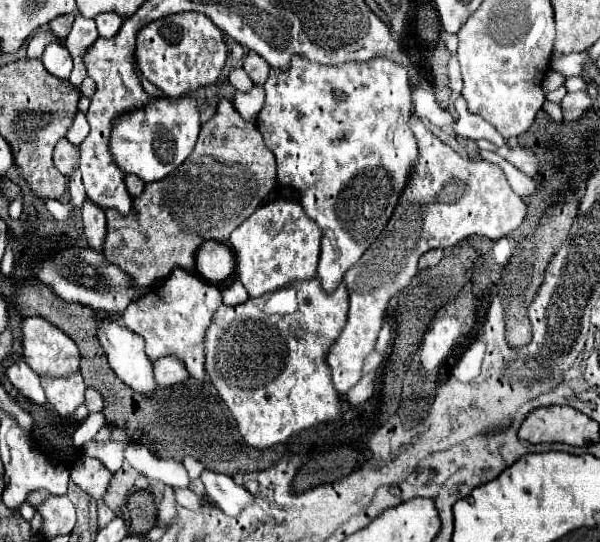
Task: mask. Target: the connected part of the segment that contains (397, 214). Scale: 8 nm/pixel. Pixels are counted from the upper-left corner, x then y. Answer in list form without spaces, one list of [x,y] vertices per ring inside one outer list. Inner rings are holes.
[[[411,116],[411,130],[419,142],[419,162],[413,170],[413,178],[409,180],[411,184],[405,188],[405,194],[401,194],[401,202],[397,204],[389,226],[385,226],[373,246],[361,256],[357,266],[345,274],[349,316],[345,328],[325,358],[331,368],[333,386],[339,394],[347,394],[361,380],[363,360],[375,346],[389,298],[403,290],[417,274],[421,254],[433,248],[455,246],[463,238],[475,234],[499,240],[517,230],[527,216],[527,204],[511,190],[497,164],[461,158],[453,148],[429,132],[417,116]],[[439,186],[457,186],[457,190],[445,192],[439,190]]]

